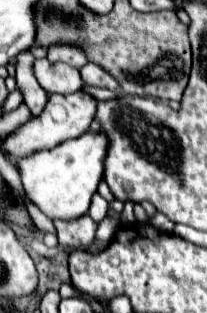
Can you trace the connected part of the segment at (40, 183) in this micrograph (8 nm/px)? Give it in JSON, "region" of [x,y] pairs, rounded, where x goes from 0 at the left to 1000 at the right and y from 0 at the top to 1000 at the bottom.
{"region":[[[396,428],[357,447],[319,447],[300,460],[280,460],[251,479],[193,479],[164,498],[135,498],[116,511],[87,518],[87,550],[97,550],[97,575],[106,575],[106,601],[116,601],[116,626],[135,633],[135,645],[174,652],[193,665],[193,677],[213,677],[242,703],[367,703],[386,690],[406,690],[435,665],[435,639],[444,620],[473,601],[473,581],[493,575],[502,556],[502,511],[512,492],[512,441],[493,428]]]}

